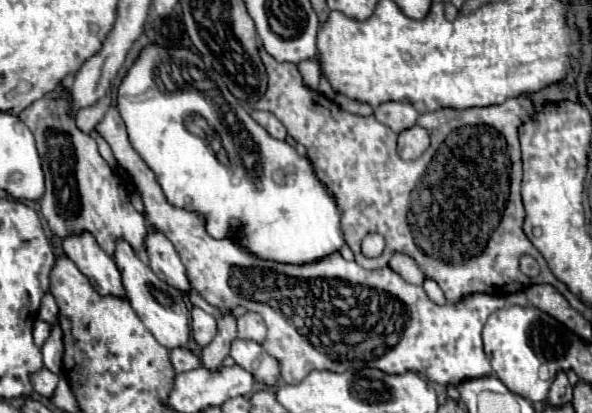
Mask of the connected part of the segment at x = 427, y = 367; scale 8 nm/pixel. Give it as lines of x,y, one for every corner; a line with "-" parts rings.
111,106
105,118
99,122
97,132
109,142
115,160
123,166
129,176
135,180
135,188
145,204
145,216
153,228
161,230
175,246
187,278
201,296
217,308
235,308
243,306
251,312
263,316
267,324
267,338
263,350
273,356
281,366
281,380
285,384
299,384
311,370
331,370
345,372
349,368
379,368
387,374
403,374
407,370
419,372
431,382
459,386
463,380
481,378
491,374
491,364
483,352
481,330
491,312
505,308
507,302
501,296
491,294
469,294
457,304
439,306
429,300
421,286
405,282
389,266
379,270
365,270
357,262
345,260
339,252
333,252
311,264
281,264
273,260
263,260
251,254
245,246
239,244
239,230
233,230
221,240
215,240
205,230
205,218
199,212
177,208
167,202
155,174
133,150
127,138
125,124
115,106

